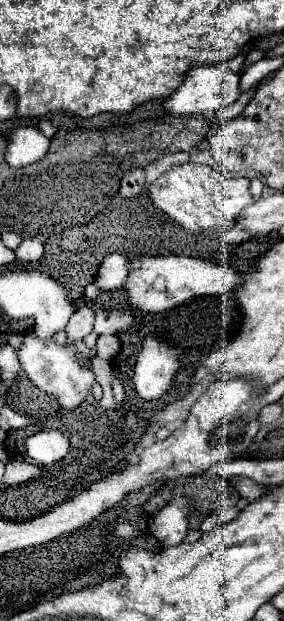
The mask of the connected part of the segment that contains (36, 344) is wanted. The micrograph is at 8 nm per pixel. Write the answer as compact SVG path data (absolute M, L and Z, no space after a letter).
M31 332L23 336L23 344L17 350L17 358L21 364L23 374L45 394L51 394L57 398L61 408L75 410L85 396L91 392L91 386L95 384L95 376L91 368L81 368L81 364L75 360L75 348L71 344L57 344L57 342L45 342L33 336Z

